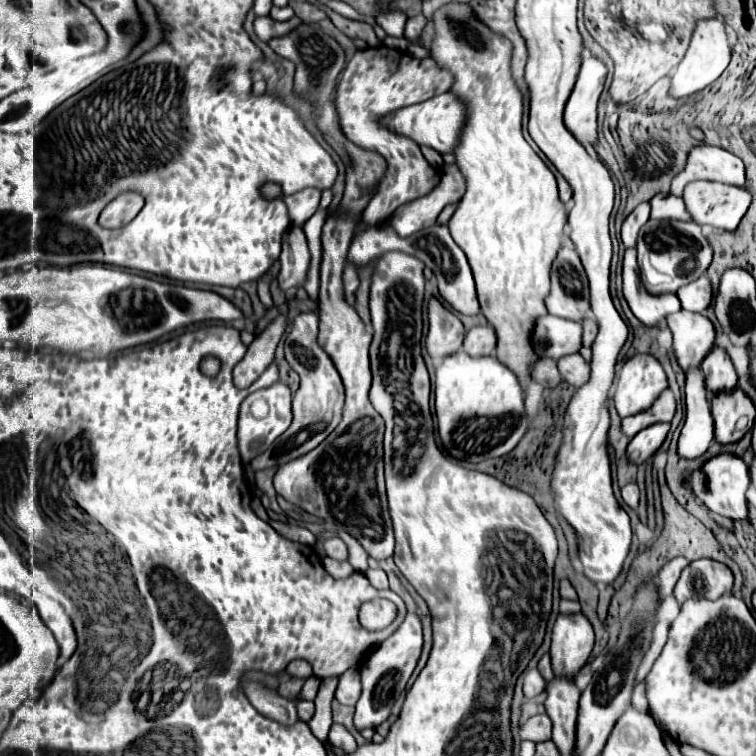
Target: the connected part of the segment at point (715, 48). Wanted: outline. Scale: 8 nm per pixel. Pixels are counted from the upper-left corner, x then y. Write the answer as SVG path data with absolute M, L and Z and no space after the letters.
M722 19L700 21L696 25L696 31L692 35L692 41L690 41L690 47L688 47L684 59L678 63L678 67L674 69L674 73L670 77L670 93L668 95L672 99L682 99L696 91L702 91L704 87L708 87L722 75L722 71L728 67L728 63L730 63L730 47L728 47Z

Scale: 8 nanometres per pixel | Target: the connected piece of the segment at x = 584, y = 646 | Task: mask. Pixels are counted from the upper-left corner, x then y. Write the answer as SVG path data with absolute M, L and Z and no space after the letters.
M560 613L552 627L552 669L554 675L574 677L586 663L594 647L594 631L588 617L578 613Z

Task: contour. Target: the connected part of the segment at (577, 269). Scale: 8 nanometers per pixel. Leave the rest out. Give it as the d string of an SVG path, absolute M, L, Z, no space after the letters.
M568 237L552 263L550 293L544 303L550 315L572 321L582 321L590 313L586 273Z

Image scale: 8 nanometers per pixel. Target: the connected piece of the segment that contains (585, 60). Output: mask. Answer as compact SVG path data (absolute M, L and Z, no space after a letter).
M588 49L582 51L580 71L574 91L564 109L564 123L572 135L588 149L596 143L596 105L604 89L606 65Z

